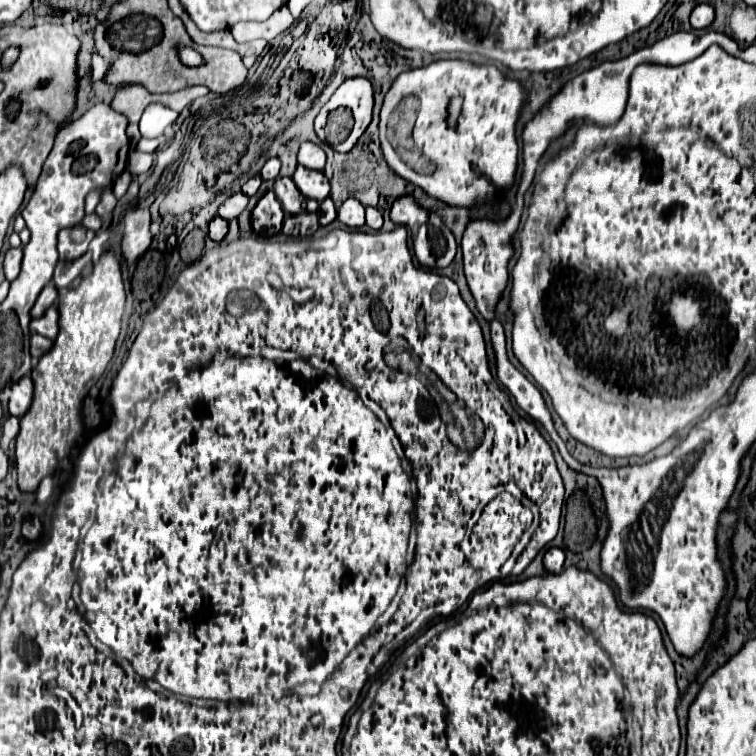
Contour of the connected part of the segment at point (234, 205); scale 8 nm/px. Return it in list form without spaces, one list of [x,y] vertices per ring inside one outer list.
[[[238,192],[238,194],[230,196],[230,198],[220,206],[218,214],[220,214],[224,220],[234,220],[234,218],[238,218],[238,216],[244,212],[246,206],[248,206],[248,196],[242,194],[242,192]]]

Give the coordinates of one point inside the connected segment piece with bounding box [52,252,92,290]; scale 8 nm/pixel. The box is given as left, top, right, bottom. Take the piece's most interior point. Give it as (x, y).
(66, 272)

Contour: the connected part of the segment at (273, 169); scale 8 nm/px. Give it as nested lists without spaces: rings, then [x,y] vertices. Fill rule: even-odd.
[[[270,158],[264,164],[260,176],[262,176],[262,180],[276,180],[278,178],[278,172],[280,172],[280,160],[278,158]]]

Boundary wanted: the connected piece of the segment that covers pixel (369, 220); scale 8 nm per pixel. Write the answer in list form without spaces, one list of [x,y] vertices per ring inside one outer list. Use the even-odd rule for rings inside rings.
[[[366,208],[366,226],[372,230],[380,230],[382,228],[382,214],[376,208]]]

